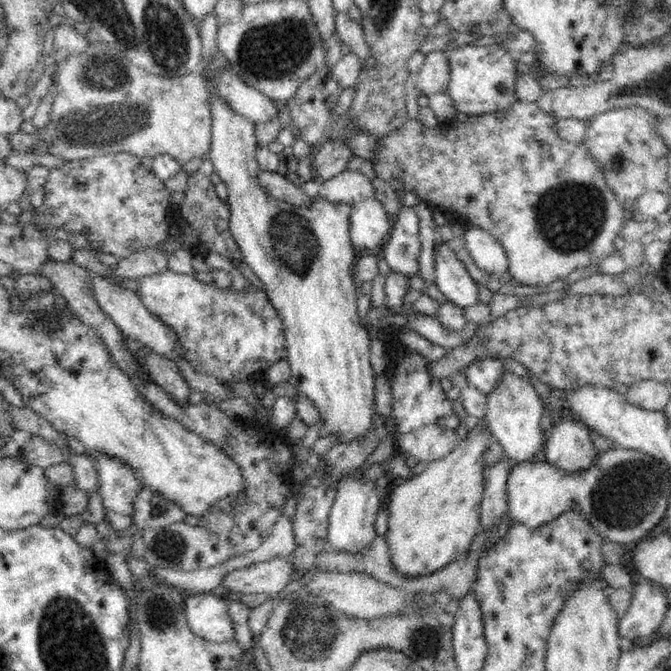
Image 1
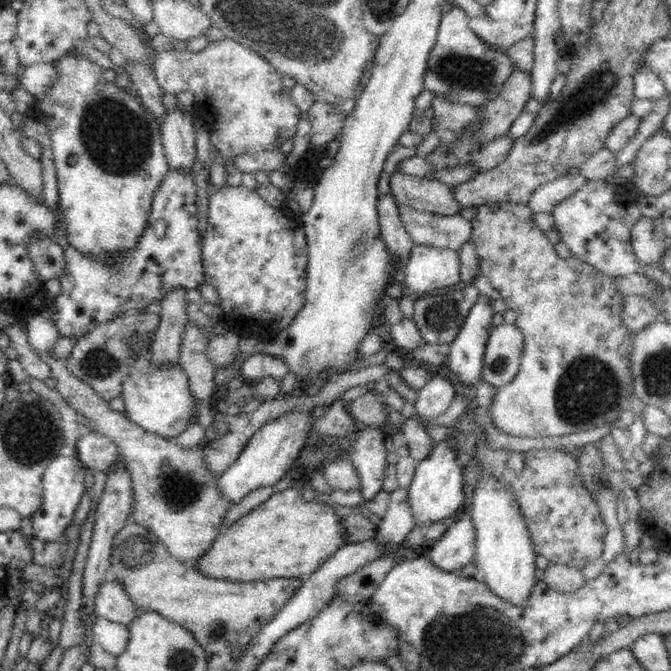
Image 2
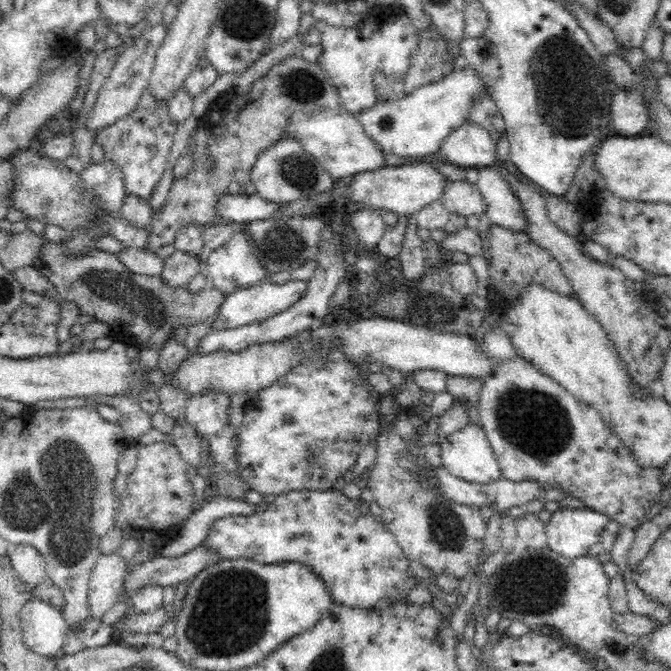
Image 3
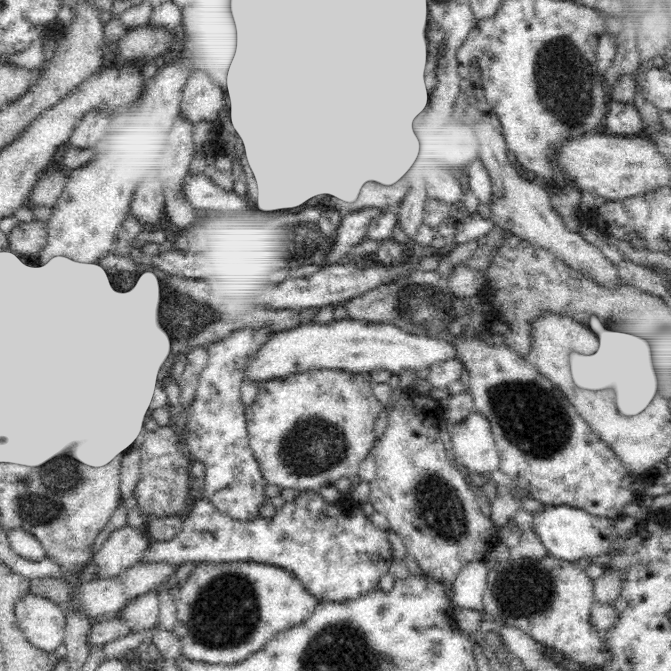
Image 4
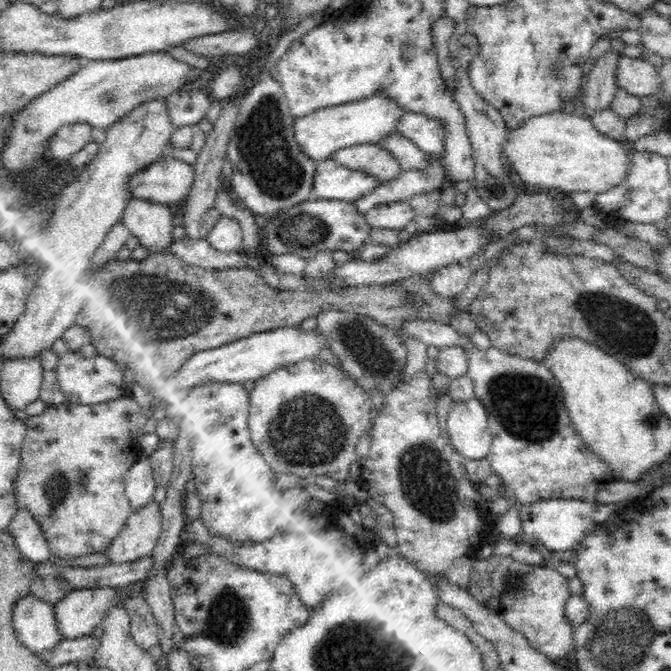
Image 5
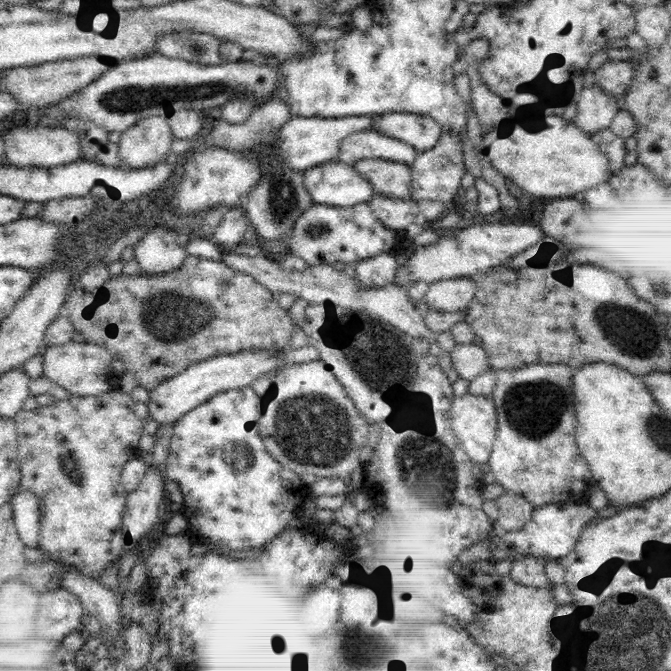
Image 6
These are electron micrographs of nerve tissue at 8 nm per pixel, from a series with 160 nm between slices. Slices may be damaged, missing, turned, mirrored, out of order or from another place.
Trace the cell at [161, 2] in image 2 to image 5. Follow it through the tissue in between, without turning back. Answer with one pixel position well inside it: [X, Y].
[137, 542]

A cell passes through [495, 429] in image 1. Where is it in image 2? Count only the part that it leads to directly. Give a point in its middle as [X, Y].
[435, 492]

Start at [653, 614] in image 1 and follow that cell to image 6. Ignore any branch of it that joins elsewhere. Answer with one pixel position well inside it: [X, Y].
[617, 78]

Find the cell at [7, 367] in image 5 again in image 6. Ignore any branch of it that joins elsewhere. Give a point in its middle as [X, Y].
[9, 391]

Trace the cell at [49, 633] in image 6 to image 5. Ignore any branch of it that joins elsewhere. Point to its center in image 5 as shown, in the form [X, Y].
[78, 615]

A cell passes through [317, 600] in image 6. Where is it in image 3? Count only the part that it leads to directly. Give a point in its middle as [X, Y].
[409, 649]

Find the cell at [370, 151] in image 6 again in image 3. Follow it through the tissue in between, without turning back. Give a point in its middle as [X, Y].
[461, 199]

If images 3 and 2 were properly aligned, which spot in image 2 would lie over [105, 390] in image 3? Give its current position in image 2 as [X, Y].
[371, 101]

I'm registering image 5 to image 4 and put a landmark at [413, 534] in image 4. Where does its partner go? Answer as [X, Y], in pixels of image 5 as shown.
[407, 528]

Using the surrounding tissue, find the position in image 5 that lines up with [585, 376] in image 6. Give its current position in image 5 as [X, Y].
[579, 370]

